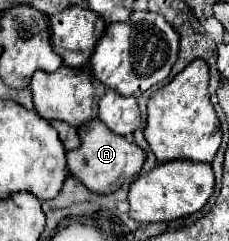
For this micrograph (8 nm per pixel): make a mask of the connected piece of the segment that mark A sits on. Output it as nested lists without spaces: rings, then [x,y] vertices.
[[[97,118],[79,126],[77,134],[81,138],[81,146],[67,154],[67,166],[69,166],[69,172],[75,178],[79,178],[91,192],[99,192],[99,194],[115,192],[127,178],[133,178],[139,174],[147,158],[147,154],[135,142],[111,132]]]

